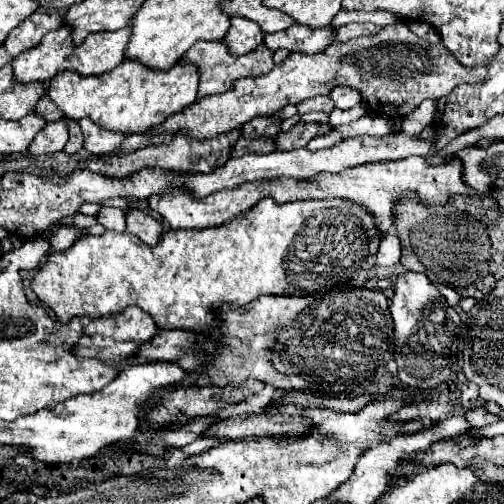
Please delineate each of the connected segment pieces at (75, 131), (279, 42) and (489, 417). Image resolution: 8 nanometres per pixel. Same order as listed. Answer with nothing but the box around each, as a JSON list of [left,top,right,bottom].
[[64,119,82,155],[264,25,332,53],[466,407,496,427]]

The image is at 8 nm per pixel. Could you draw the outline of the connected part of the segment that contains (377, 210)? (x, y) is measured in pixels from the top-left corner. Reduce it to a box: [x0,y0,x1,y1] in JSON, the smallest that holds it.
[254,157,478,237]

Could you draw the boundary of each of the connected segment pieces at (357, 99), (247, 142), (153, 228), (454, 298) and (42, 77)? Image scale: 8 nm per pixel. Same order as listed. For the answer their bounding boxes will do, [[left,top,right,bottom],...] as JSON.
[[328,87,362,109],[232,139,274,157],[126,209,164,245],[438,285,461,308],[12,27,130,85]]

